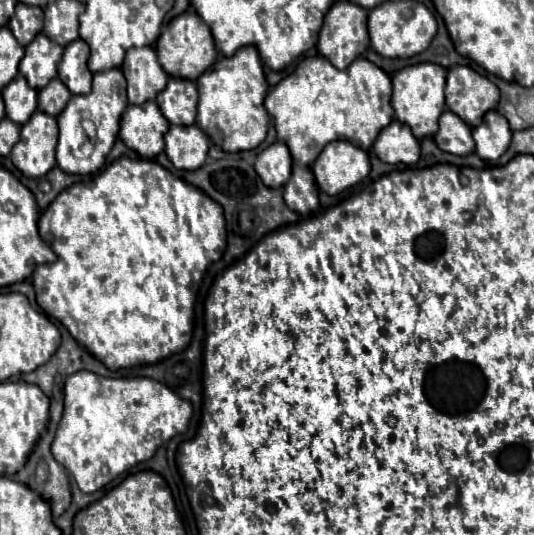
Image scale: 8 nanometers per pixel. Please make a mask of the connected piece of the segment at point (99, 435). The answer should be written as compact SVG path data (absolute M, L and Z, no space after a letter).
M81 370L65 380L65 410L61 424L57 428L55 440L53 440L53 456L59 464L63 464L71 476L75 478L77 486L91 494L101 490L105 484L115 480L119 474L127 472L139 462L147 462L153 458L157 448L171 440L177 434L183 434L187 430L189 418L191 418L191 404L181 400L173 390L159 384L151 378L103 378L93 372Z

